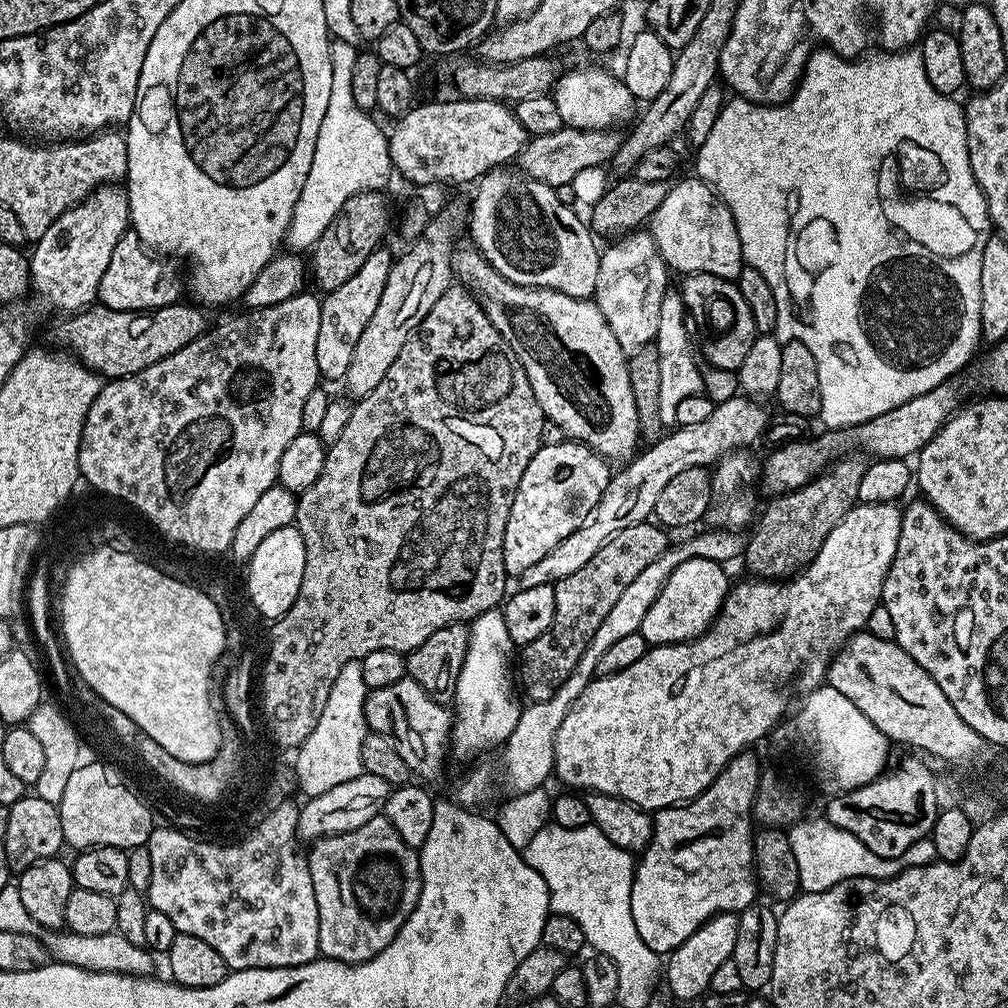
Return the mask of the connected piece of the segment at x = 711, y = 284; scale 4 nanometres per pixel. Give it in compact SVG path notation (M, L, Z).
M694 272L685 275L683 280L684 285L679 285L678 291L691 323L696 323L704 335L704 356L708 359L707 363L713 368L736 372L758 335L750 306L746 306L746 298L742 298L736 283L714 274Z

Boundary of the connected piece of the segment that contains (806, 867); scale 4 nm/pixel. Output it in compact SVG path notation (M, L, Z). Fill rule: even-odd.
M801 818L787 829L790 838L790 846L794 850L794 859L798 861L798 878L800 887L804 892L824 892L830 886L834 886L843 880L853 880L859 876L886 880L890 876L897 876L905 868L917 868L926 866L936 860L936 847L930 838L914 842L906 854L894 858L882 858L870 850L854 834L846 830L838 830L826 818L820 820L807 820Z

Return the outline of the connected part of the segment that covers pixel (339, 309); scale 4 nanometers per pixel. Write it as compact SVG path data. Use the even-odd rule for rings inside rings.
M381 246L370 254L370 258L342 286L327 293L320 305L320 321L318 322L318 346L316 361L321 377L326 381L343 381L346 370L350 370L354 348L366 328L374 310L379 306L379 298L386 287L387 275L390 274L394 261L393 254Z

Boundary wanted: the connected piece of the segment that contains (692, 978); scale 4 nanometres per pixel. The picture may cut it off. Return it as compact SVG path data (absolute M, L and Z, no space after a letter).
M720 912L707 920L682 944L667 955L664 964L664 984L678 1000L701 999L710 990L710 980L719 966L732 959L738 939L740 917L734 912Z

